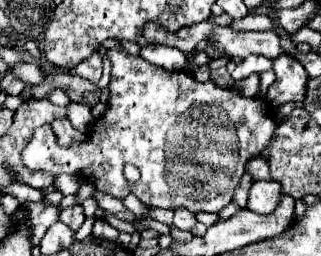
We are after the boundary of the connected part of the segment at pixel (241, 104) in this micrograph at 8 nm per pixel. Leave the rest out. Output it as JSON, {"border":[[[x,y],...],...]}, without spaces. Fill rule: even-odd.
{"border":[[[107,49],[105,57],[111,61],[111,83],[109,83],[109,101],[107,101],[107,111],[93,123],[91,133],[85,141],[79,145],[69,145],[63,147],[57,143],[57,137],[51,129],[51,125],[43,125],[35,129],[29,145],[21,151],[21,163],[29,171],[43,171],[43,173],[69,173],[69,175],[79,175],[83,179],[91,177],[97,191],[109,193],[117,199],[125,199],[129,193],[133,193],[145,207],[159,207],[159,209],[189,209],[193,213],[219,213],[225,205],[231,203],[233,191],[237,189],[237,183],[241,175],[245,173],[245,165],[249,159],[261,155],[275,131],[275,121],[271,117],[271,109],[267,99],[261,95],[255,97],[243,97],[235,89],[223,89],[217,87],[213,81],[199,83],[195,81],[189,71],[165,71],[157,65],[149,65],[137,55],[129,55],[123,49]],[[185,117],[201,117],[201,125],[209,125],[209,165],[213,165],[213,177],[209,177],[209,185],[205,185],[205,197],[177,197],[177,193],[169,193],[165,189],[165,161],[169,161],[169,129],[177,125],[177,121],[185,121]],[[131,163],[139,169],[141,177],[137,183],[127,183],[123,177],[123,167]]]}

